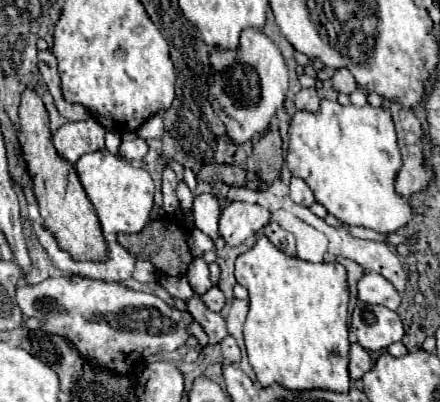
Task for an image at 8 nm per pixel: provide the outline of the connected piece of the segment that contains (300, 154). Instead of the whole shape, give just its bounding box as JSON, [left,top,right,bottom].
[286,99,412,233]

